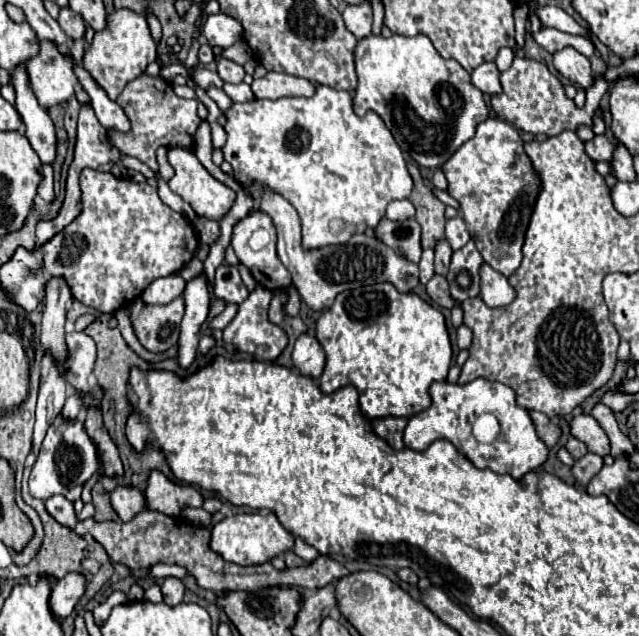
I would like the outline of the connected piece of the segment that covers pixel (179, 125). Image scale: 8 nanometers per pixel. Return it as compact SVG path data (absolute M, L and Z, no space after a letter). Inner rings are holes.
M141 75L137 79L133 79L123 93L119 95L117 103L123 107L123 111L127 113L129 121L131 121L131 131L129 135L121 135L121 133L109 133L111 143L123 153L123 155L131 155L137 157L139 161L143 161L147 167L151 167L153 171L157 171L157 161L155 161L155 149L159 145L165 147L185 147L185 149L193 149L193 135L201 123L201 119L197 117L197 99L181 99L173 93L171 83L161 79L161 77L147 77Z

